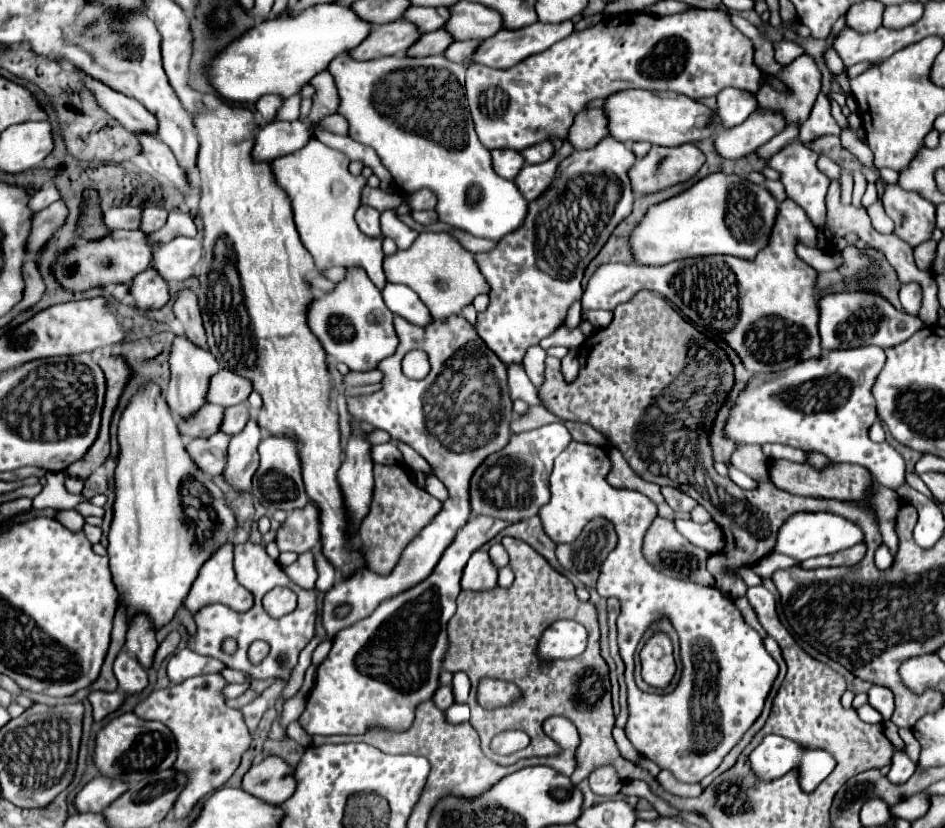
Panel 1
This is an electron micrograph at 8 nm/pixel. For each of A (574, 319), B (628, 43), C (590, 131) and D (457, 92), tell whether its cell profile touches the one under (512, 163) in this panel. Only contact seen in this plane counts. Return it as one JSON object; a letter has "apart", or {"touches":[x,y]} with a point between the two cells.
{"A":"apart","B":{"touches":[506,148]},"C":"apart","D":{"touches":[495,171]}}

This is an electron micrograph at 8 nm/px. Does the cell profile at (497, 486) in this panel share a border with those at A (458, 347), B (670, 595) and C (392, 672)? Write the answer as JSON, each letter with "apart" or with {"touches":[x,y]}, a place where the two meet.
{"A":{"touches":[476,468]},"B":{"touches":[549,477]},"C":{"touches":[492,517]}}

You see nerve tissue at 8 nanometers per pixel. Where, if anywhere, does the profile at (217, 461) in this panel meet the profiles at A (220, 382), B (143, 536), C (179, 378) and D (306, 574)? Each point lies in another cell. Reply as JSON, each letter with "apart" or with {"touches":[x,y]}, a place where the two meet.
{"A":"apart","B":{"touches":[195,463]},"C":"apart","D":"apart"}

